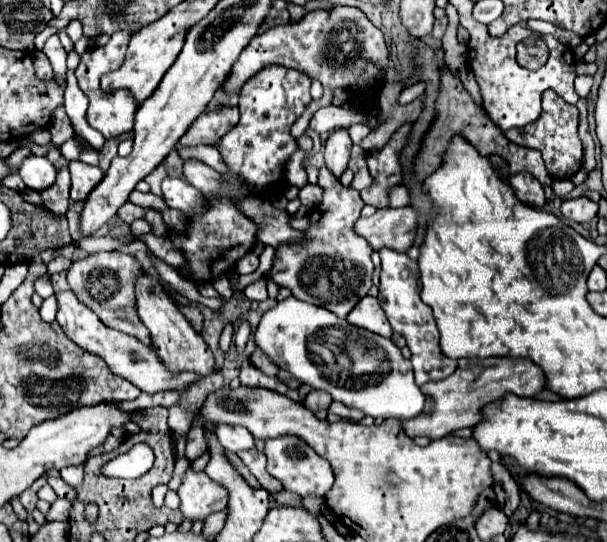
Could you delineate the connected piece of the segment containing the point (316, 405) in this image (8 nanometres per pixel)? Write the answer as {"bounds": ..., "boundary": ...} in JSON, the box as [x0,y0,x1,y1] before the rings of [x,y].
{"bounds":[305,391,331,411],"boundary":[[[311,391],[305,399],[305,407],[309,411],[319,411],[319,409],[327,409],[331,405],[331,395],[327,395],[327,391]]]}

